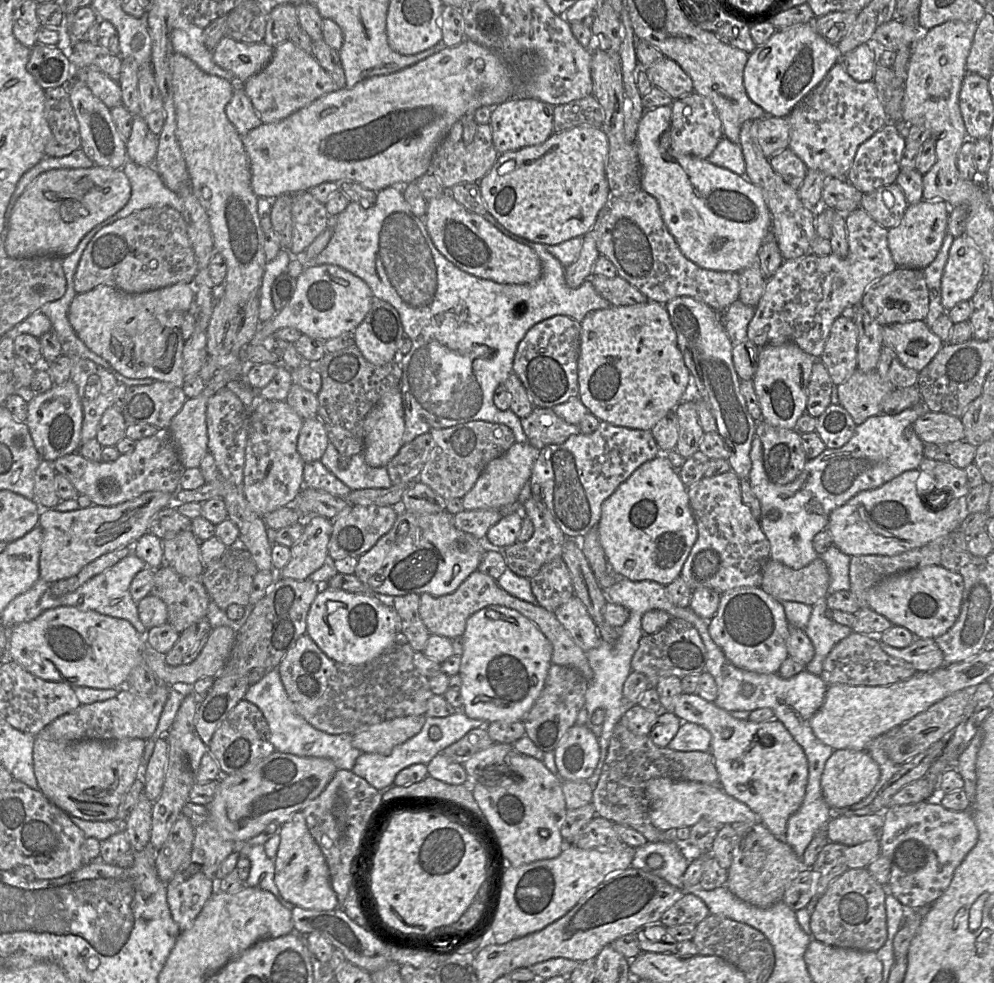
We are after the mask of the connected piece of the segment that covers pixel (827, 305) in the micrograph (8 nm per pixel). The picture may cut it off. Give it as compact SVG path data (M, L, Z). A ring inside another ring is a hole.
M862 208L845 217L849 252L841 258L834 254L808 254L783 260L774 275L766 280L764 293L748 324L748 339L757 347L794 343L814 358L819 358L833 322L847 307L861 302L866 289L898 267L888 245L888 230Z

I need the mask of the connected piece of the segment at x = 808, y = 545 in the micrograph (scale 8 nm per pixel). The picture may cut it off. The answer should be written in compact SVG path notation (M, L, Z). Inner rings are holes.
M923 403L899 414L878 414L856 426L851 439L841 448L826 448L814 459L807 460L801 474L791 483L772 483L763 465L763 446L755 435L750 458L752 468L749 481L760 502L761 528L770 543L771 559L791 569L799 570L819 555L813 547L813 538L827 528L830 514L858 493L879 488L902 473L919 469L924 459L924 443L914 431L914 422L928 410ZM777 508L780 518L770 521L767 512Z

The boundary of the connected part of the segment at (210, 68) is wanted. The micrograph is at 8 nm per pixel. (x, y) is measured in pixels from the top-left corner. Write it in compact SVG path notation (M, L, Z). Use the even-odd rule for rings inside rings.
M183 14L176 20L170 39L175 53L188 57L205 73L228 81L234 77L213 61L212 52L204 43L204 29L191 23Z

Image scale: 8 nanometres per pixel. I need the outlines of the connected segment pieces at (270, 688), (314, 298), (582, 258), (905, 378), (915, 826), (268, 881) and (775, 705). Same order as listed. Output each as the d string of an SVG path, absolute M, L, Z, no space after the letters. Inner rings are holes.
M277 669L269 670L260 681L249 686L243 699L257 706L264 715L269 726L274 752L330 759L338 770L348 771L353 769L357 758L362 754L353 747L352 735L331 735L322 732L298 714L285 691Z
M321 264L306 268L296 280L296 289L289 303L271 319L258 325L250 345L262 344L268 336L284 327L295 328L299 330L302 335L322 340L340 336L345 332L355 331L357 326L364 320L369 312L373 299L374 295L366 282L339 266ZM297 304L299 304L299 310L295 312L294 306Z
M604 207L599 212L593 228L583 236L583 246L577 260L565 268L565 282L571 288L579 287L593 274L594 264L600 256L597 240L606 210L607 207Z
M889 347L881 348L877 372L884 380L890 382L894 389L916 386L919 372L905 367L896 353Z
M937 798L916 804L889 806L882 812L881 853L891 862L886 889L906 909L928 908L949 887L956 868L978 841L970 811L945 809Z
M238 845L236 851L250 860L250 873L245 882L248 887L257 887L272 893L276 899L289 911L295 905L286 901L280 894L275 881L275 864L266 855L264 845Z
M671 605L672 609L669 609L667 612L671 618L681 618L690 623L692 623L695 628L698 630L700 637L702 638L703 644L706 650L706 662L704 671L708 672L715 680L717 685L717 698L713 702L717 707L727 711L747 711L752 712L754 710L760 708L769 708L774 713L774 718L779 720L785 728L792 735L794 740L802 747L805 756L808 761L808 768L812 773L812 782L813 782L813 773L815 769L815 759L817 761L824 761L826 764L827 760L830 758L834 750L822 743L813 733L810 720L812 716L820 709L822 706L825 695L828 689L828 686L822 681L819 676L815 676L809 673L806 669L804 669L799 674L795 675L790 679L783 679L779 677L777 673L775 674L759 674L752 671L747 671L744 669L740 669L734 666L724 655L722 650L715 644L712 640L709 631L708 631L708 621L697 616L694 611L690 607L678 607L675 605Z

